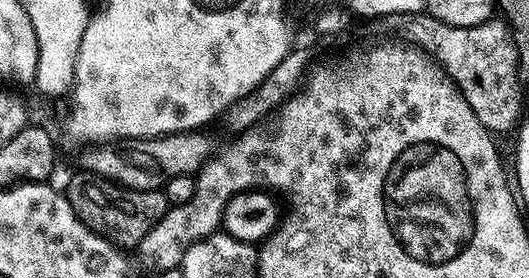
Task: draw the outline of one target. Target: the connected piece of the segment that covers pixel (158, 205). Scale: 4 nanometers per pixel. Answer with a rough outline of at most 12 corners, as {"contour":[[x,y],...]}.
{"contour":[[85,170],[64,194],[115,248],[137,249],[164,218],[165,191],[107,186]]}

